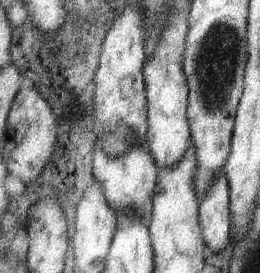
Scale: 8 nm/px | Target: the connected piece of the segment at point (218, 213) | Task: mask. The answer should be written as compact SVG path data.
M223 170L207 197L200 202L199 218L208 253L220 253L230 247L231 195L229 179Z

